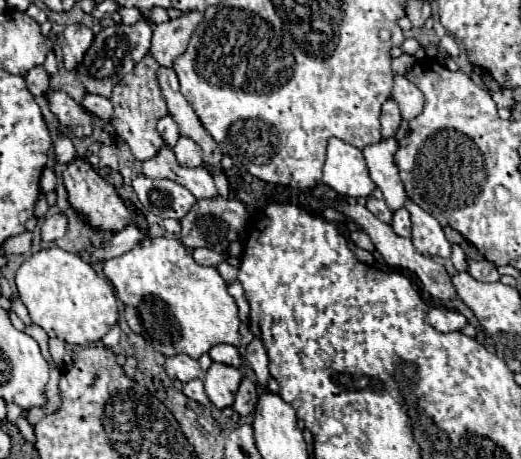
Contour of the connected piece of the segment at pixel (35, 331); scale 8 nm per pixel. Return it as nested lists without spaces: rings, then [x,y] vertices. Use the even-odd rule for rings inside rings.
[[[27,325],[27,329],[25,329],[25,333],[27,335],[31,335],[37,343],[39,343],[39,347],[41,347],[41,353],[43,353],[43,357],[49,361],[49,365],[53,367],[55,363],[53,363],[53,359],[51,359],[51,355],[49,355],[49,347],[47,347],[47,333],[39,327],[39,325]]]

